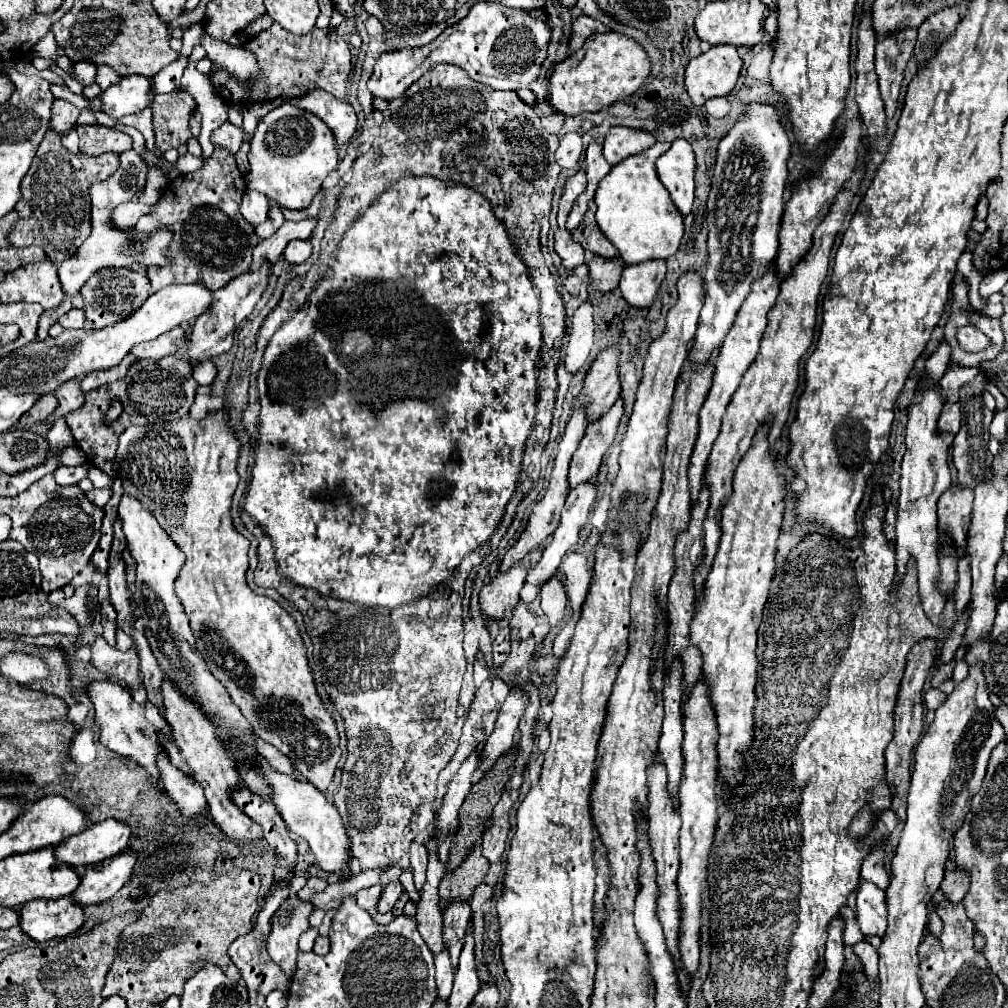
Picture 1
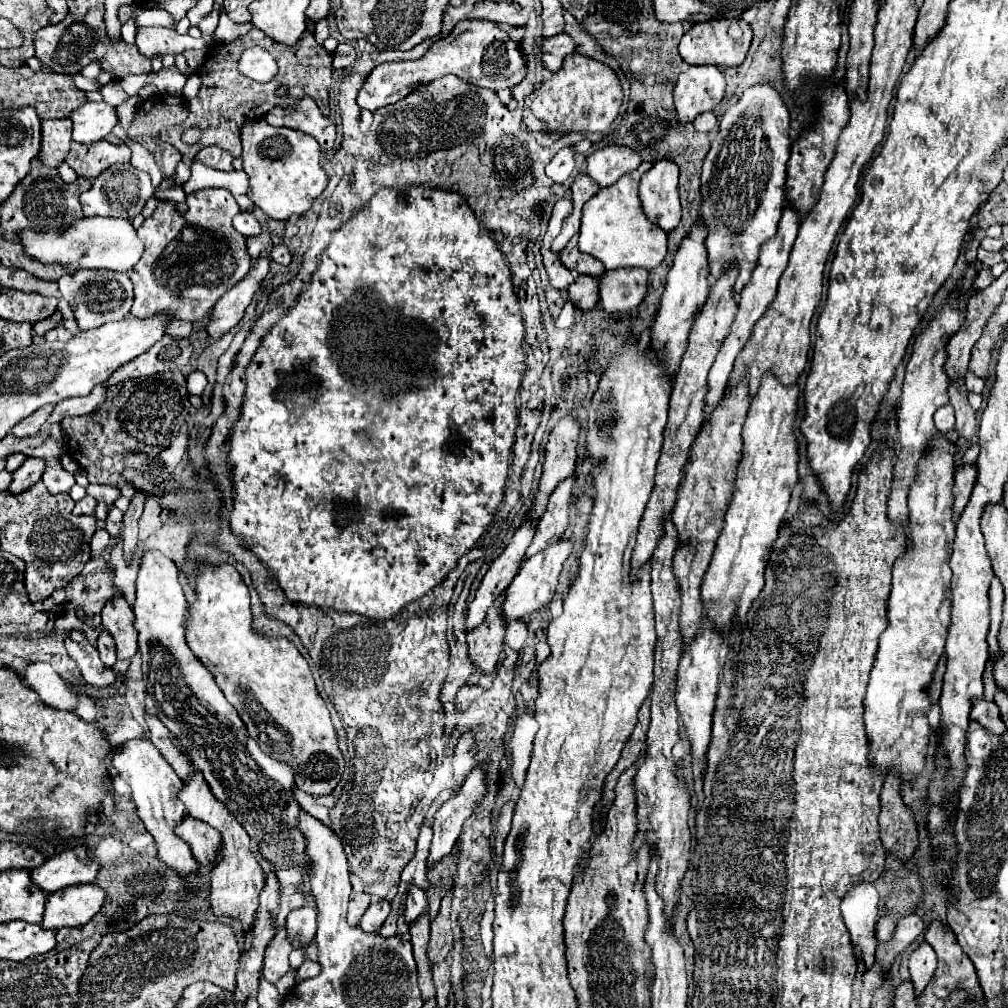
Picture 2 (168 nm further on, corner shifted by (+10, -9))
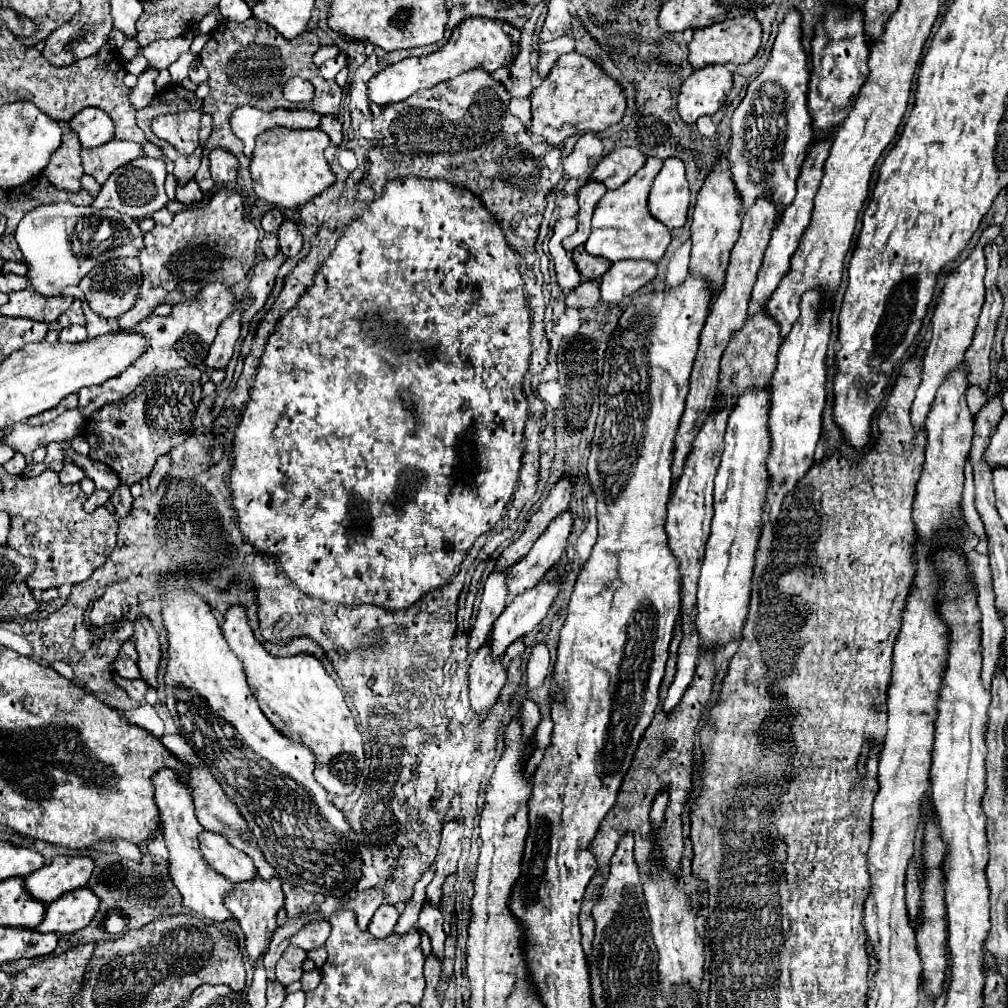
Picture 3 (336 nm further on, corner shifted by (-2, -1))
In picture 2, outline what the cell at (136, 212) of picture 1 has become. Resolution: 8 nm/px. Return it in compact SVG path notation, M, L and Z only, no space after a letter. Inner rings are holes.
M84 217L74 219L64 229L50 229L50 231L20 231L20 243L24 255L30 259L40 261L42 265L60 265L70 257L76 263L76 269L112 269L112 271L128 271L132 269L144 253L144 245L140 243L136 229L128 219L114 219L114 217Z

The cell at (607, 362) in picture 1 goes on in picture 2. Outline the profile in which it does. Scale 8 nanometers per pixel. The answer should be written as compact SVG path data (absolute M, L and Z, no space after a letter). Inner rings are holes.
M564 417L552 431L550 439L546 443L544 453L544 471L540 477L540 487L534 497L534 505L528 511L530 519L540 519L540 515L546 511L548 499L558 483L574 475L574 463L576 463L576 447L578 447L578 431L574 417Z

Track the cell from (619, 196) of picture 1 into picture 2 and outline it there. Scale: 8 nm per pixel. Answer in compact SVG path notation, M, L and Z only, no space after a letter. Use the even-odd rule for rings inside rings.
M640 163L638 169L620 177L612 187L600 189L584 205L578 249L582 253L600 259L606 269L620 269L620 267L654 269L666 257L666 233L660 227L656 227L652 221L648 221L648 217L644 217L638 199L640 177L650 167L652 163Z

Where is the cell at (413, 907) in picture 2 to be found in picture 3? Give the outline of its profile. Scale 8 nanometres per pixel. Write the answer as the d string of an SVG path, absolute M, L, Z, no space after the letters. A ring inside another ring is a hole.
M424 903L418 925L420 925L420 927L428 933L428 937L432 939L432 953L434 953L438 959L442 959L446 933L444 933L444 929L442 929L442 913L440 913L440 909L438 909L438 907L432 907L432 903Z

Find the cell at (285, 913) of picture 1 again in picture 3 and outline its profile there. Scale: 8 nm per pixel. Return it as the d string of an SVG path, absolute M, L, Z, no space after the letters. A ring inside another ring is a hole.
M290 945L284 955L280 957L280 961L276 963L276 979L284 985L290 985L294 981L298 981L302 977L302 961L306 959L306 951Z

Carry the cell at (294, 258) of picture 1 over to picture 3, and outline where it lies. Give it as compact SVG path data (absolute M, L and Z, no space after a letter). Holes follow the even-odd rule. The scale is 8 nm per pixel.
M284 219L277 231L278 247L286 257L296 257L302 251L302 233L298 231L296 223L290 219Z

